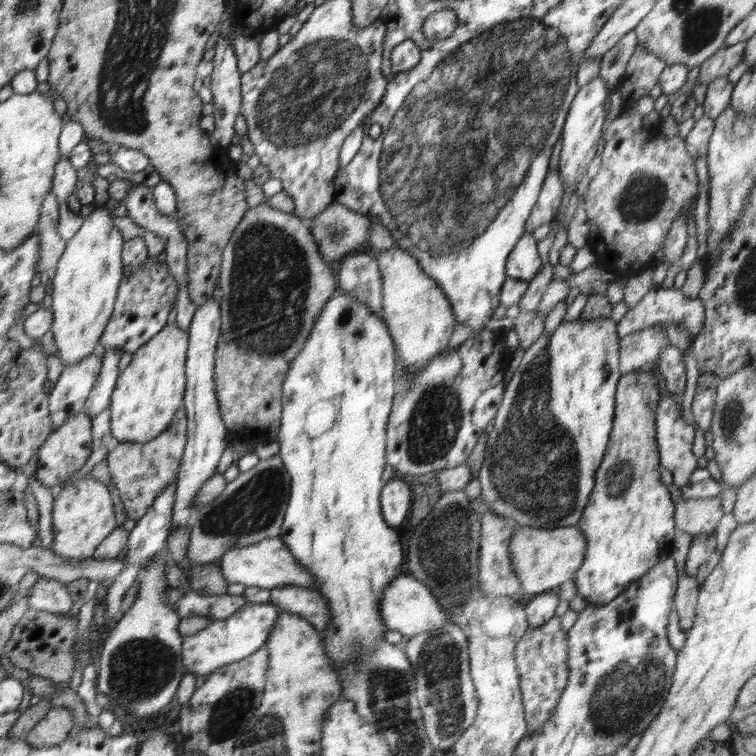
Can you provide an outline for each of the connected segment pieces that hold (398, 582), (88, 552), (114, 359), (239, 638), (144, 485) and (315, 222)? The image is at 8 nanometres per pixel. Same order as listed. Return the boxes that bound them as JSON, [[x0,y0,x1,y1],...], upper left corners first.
[[378,571,450,638],[49,475,118,561],[83,349,122,417],[182,602,279,676],[106,406,187,522],[310,201,372,265]]

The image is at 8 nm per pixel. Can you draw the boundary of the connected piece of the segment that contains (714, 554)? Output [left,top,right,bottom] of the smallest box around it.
[684,533,721,586]

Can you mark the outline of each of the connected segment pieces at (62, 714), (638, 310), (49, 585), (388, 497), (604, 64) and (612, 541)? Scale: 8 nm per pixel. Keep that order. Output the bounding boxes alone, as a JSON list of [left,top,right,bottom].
[[26,702,74,748],[616,288,704,338],[27,575,74,615],[381,476,412,528],[599,32,639,91],[574,370,675,606]]

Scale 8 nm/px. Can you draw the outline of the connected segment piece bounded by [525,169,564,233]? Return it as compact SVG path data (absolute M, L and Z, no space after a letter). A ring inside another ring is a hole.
M558 169L548 171L536 204L525 222L525 232L531 233L540 224L549 224L556 220L562 196L564 196L564 185L560 179L560 171Z

